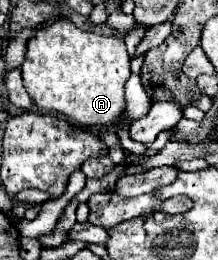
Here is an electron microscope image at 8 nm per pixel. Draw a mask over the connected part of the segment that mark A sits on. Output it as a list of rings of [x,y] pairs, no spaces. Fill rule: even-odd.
[[[68,18],[56,20],[28,40],[22,80],[34,104],[66,116],[80,126],[116,126],[126,110],[124,84],[130,76],[130,56],[124,40],[76,28]]]

